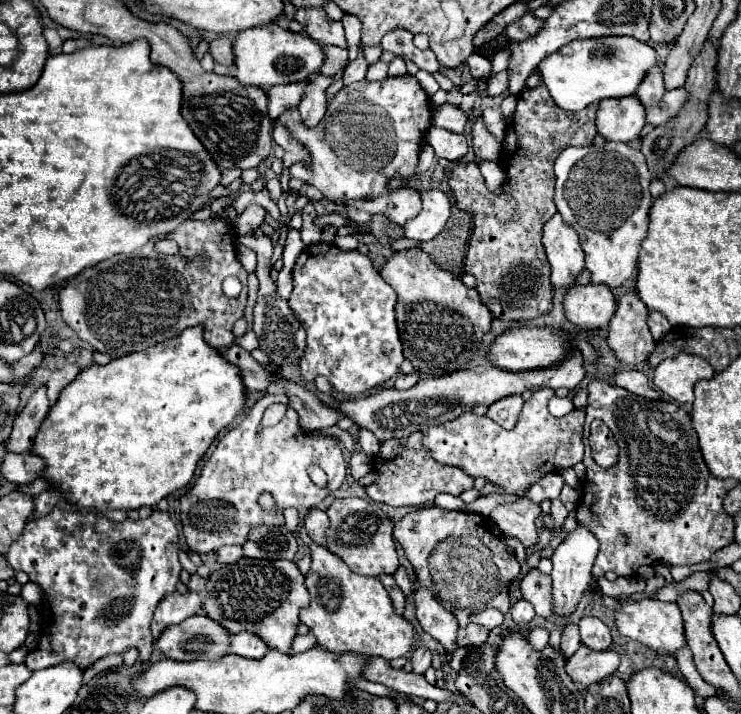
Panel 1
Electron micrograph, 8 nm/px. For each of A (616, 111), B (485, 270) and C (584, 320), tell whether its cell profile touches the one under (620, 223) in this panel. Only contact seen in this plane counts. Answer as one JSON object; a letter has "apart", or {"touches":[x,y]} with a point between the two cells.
{"A":{"touches":[621,142]},"B":{"touches":[554,171]},"C":{"touches":[604,284]}}

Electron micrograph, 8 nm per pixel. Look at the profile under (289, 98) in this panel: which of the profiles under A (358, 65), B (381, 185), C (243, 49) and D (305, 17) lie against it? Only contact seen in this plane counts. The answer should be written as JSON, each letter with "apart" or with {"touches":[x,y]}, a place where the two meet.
{"A":"apart","B":{"touches":[286,110]},"C":{"touches":[287,84]},"D":"apart"}

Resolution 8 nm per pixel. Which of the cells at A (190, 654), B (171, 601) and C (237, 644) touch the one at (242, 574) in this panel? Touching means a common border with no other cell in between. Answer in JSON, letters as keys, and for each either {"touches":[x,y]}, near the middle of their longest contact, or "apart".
{"A":{"touches":[217,621]},"B":{"touches":[201,603]},"C":{"touches":[254,634]}}

